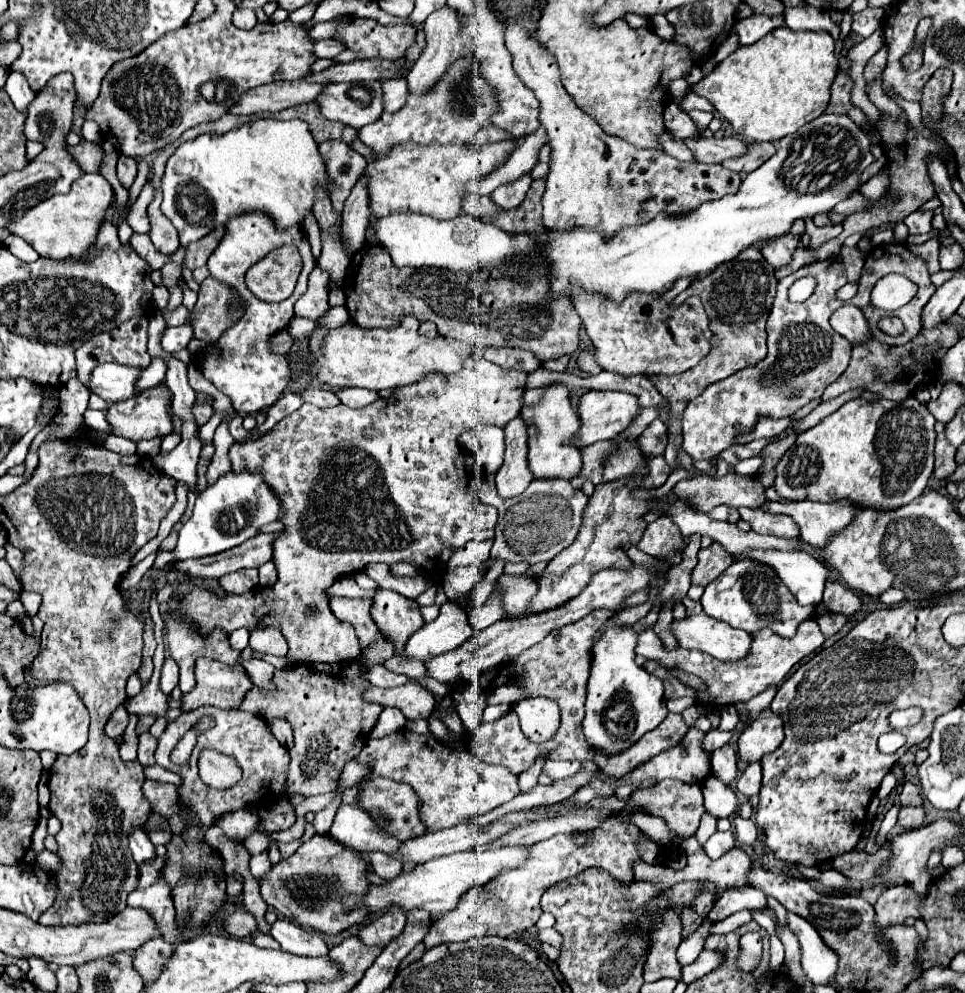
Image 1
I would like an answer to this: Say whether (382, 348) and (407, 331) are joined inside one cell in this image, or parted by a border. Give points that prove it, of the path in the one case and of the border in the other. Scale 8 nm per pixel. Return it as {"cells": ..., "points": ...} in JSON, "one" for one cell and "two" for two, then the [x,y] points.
{"cells":"one","points":[[398,346]]}

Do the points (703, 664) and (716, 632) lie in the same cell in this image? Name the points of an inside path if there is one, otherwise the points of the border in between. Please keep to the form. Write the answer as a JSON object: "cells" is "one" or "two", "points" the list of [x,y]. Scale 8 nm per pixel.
{"cells":"two","points":[[680,647],[688,650],[702,651],[723,663],[732,663],[743,660],[751,652],[752,633]]}

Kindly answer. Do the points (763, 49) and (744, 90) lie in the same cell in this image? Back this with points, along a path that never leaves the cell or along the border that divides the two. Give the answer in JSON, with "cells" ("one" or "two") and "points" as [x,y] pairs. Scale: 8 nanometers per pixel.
{"cells":"one","points":[[766,74]]}

